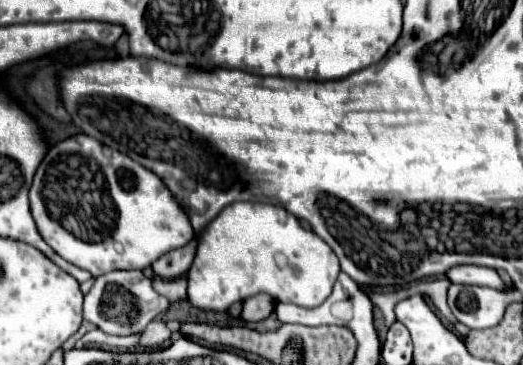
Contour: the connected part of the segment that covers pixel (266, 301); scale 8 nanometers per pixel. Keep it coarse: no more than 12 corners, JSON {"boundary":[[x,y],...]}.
{"boundary":[[268,293],[244,301],[240,317],[262,321],[274,311],[276,301]]}

